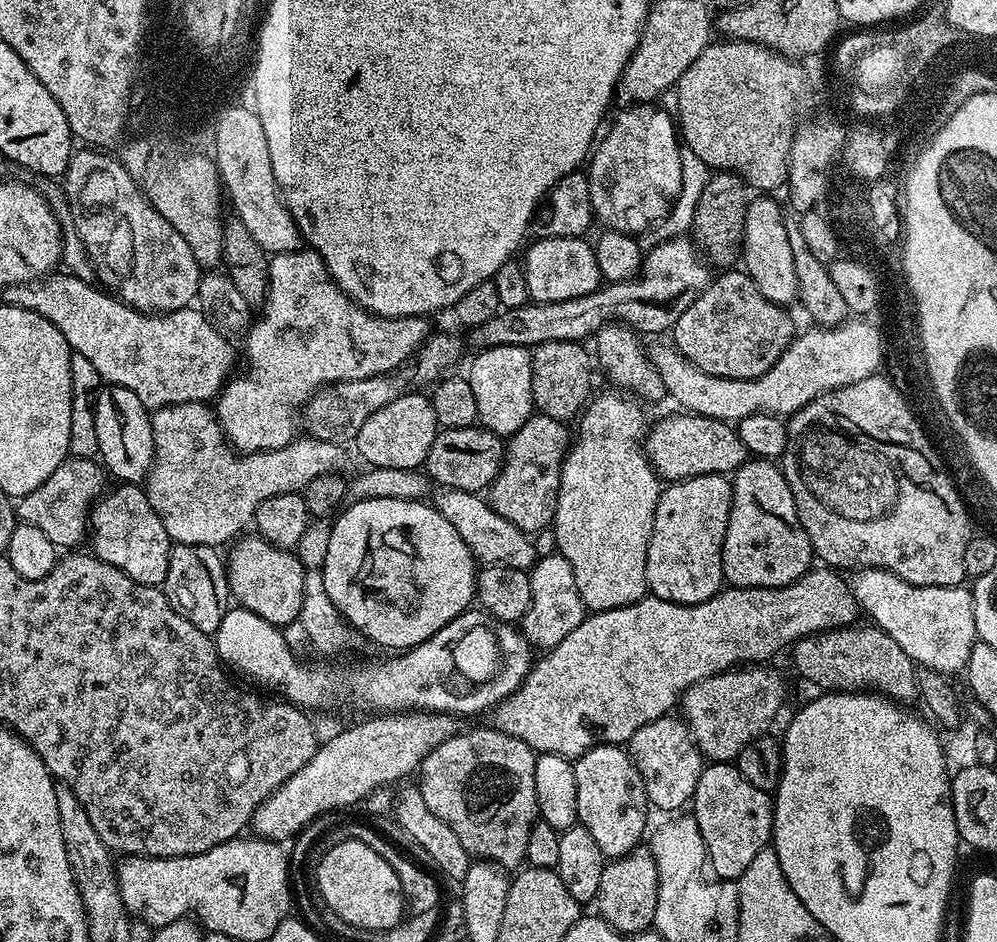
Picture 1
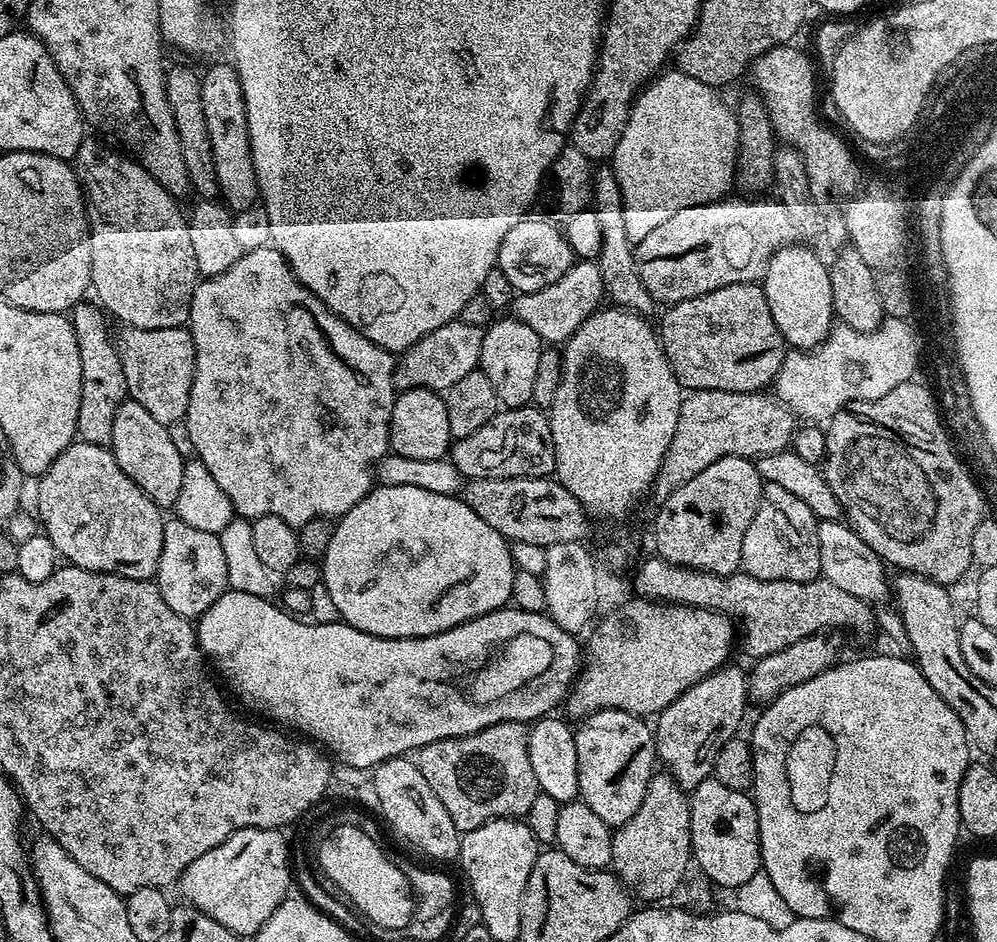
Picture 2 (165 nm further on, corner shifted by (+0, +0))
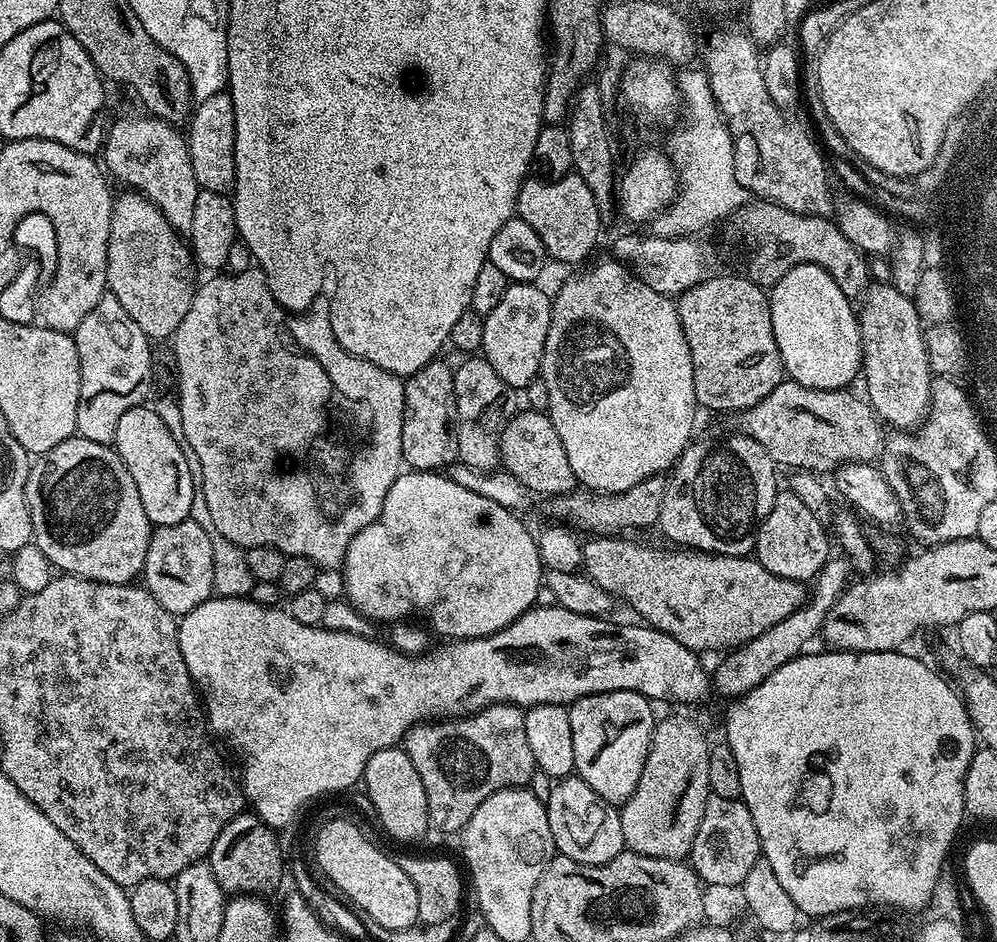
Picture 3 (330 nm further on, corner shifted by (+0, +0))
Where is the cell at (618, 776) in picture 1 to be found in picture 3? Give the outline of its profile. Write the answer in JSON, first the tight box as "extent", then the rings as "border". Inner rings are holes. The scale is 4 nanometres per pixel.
{"extent":[568,690,658,806],"border":[[[618,690],[617,692],[603,692],[576,700],[568,708],[570,718],[570,734],[574,734],[574,766],[575,775],[594,790],[608,804],[622,806],[634,794],[634,786],[638,786],[638,778],[642,778],[642,766],[646,766],[646,754],[650,750],[652,733],[656,731],[658,716],[652,713],[653,701],[647,696]]]}

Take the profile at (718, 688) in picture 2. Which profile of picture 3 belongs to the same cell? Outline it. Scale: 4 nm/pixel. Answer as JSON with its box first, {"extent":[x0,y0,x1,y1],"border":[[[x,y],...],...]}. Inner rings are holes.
{"extent":[714,558,853,698],"border":[[[830,558],[826,561],[816,579],[811,581],[810,595],[805,599],[804,605],[794,614],[790,614],[790,618],[782,618],[778,626],[770,626],[770,630],[758,634],[758,638],[754,638],[749,644],[741,644],[739,648],[729,651],[723,657],[725,660],[717,666],[716,676],[714,672],[715,691],[717,688],[722,695],[728,696],[727,698],[746,695],[750,690],[754,690],[754,686],[766,682],[766,678],[770,678],[770,674],[774,674],[778,666],[786,666],[786,662],[801,655],[809,647],[807,644],[815,636],[817,639],[821,635],[824,619],[838,602],[841,592],[848,587],[850,577],[853,575],[849,561],[844,558],[839,559]]]}

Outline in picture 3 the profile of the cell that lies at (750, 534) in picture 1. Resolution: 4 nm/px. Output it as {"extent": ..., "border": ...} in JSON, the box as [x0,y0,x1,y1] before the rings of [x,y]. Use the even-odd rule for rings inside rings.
{"extent":[754,491,830,582],"border":[[[777,491],[770,514],[766,514],[756,531],[754,558],[763,568],[770,570],[770,574],[778,574],[778,578],[811,582],[830,559],[830,536],[824,531],[825,525],[820,524],[814,514],[810,514],[810,509],[793,492]]]}

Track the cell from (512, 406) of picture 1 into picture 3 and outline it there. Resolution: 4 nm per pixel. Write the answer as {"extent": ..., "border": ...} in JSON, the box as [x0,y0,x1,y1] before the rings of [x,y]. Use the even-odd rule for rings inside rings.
{"extent":[482,282,553,390],"border":[[[512,282],[509,283],[502,302],[489,316],[484,317],[484,329],[482,330],[482,342],[484,347],[482,355],[484,359],[498,370],[498,378],[506,382],[514,389],[524,390],[532,380],[537,379],[540,374],[540,363],[546,346],[546,334],[550,330],[550,318],[552,317],[553,297],[548,296],[540,289],[541,285],[536,282]]]}

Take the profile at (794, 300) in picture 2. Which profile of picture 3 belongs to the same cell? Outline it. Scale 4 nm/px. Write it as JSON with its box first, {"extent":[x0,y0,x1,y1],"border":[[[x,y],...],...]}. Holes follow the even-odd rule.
{"extent":[770,264,864,392],"border":[[[813,264],[794,266],[772,285],[770,299],[774,342],[778,342],[787,379],[814,390],[838,392],[861,375],[864,350],[858,312],[826,270]]]}

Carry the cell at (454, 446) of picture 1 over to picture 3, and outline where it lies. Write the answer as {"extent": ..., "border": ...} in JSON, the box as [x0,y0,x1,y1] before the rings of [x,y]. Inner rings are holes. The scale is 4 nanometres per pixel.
{"extent":[500,411,577,497],"border":[[[517,411],[505,426],[500,439],[500,462],[503,471],[518,478],[518,482],[522,482],[522,486],[529,488],[537,497],[563,496],[577,487],[576,475],[574,470],[570,470],[566,450],[562,450],[562,438],[558,438],[552,419],[543,412]]]}

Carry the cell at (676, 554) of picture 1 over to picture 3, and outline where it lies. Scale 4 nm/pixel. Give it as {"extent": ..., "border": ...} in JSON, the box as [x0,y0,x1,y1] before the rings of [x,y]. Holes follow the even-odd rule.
{"extent":[658,434,778,558],"border":[[[743,434],[735,435],[728,436],[725,440],[693,439],[671,469],[667,477],[666,494],[662,498],[658,528],[664,531],[666,539],[676,543],[673,545],[714,556],[741,558],[747,557],[755,549],[756,531],[774,506],[778,491],[778,465],[762,446],[758,446],[758,442],[754,442],[754,438]]]}

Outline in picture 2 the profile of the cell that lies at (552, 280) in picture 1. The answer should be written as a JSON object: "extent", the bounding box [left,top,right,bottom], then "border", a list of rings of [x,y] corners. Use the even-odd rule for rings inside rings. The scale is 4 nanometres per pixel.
{"extent":[496,214,574,293],"border":[[[532,214],[520,220],[518,226],[513,226],[506,234],[506,238],[502,238],[496,263],[502,274],[510,278],[517,293],[537,292],[550,286],[550,282],[558,282],[558,278],[562,278],[566,270],[570,270],[574,257],[572,247],[566,242],[563,231],[557,225],[555,228],[550,221],[539,220]]]}

